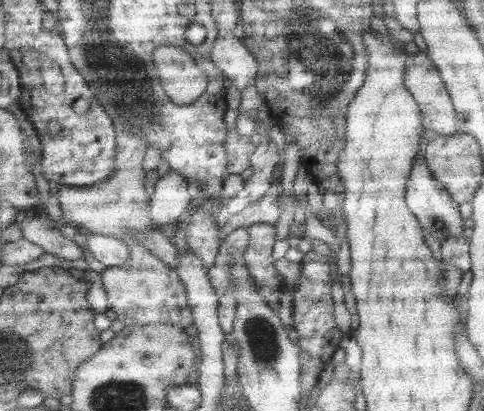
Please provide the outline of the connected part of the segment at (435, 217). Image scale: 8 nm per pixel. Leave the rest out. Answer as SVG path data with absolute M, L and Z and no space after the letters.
M419 156L411 166L411 172L405 184L405 206L411 212L411 216L415 216L417 224L421 224L425 236L431 234L433 238L443 242L447 238L459 238L465 232L463 222L459 218L459 206L447 196L447 190L443 190L441 184L433 180L431 172L423 164L423 156Z

